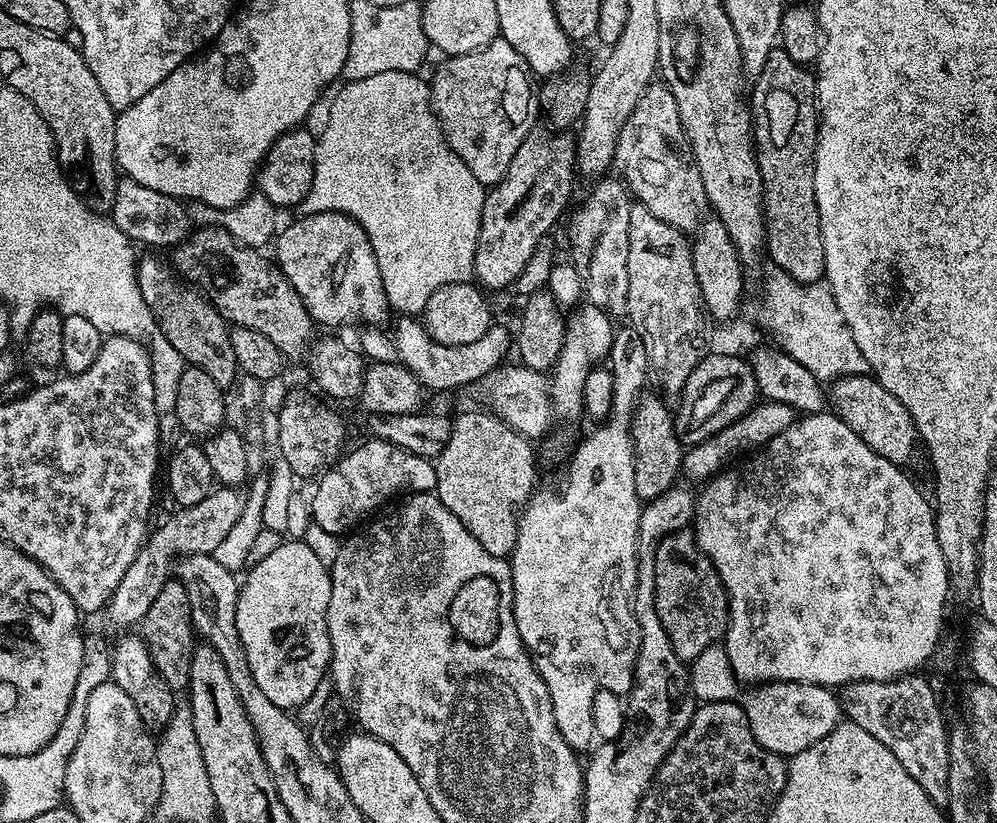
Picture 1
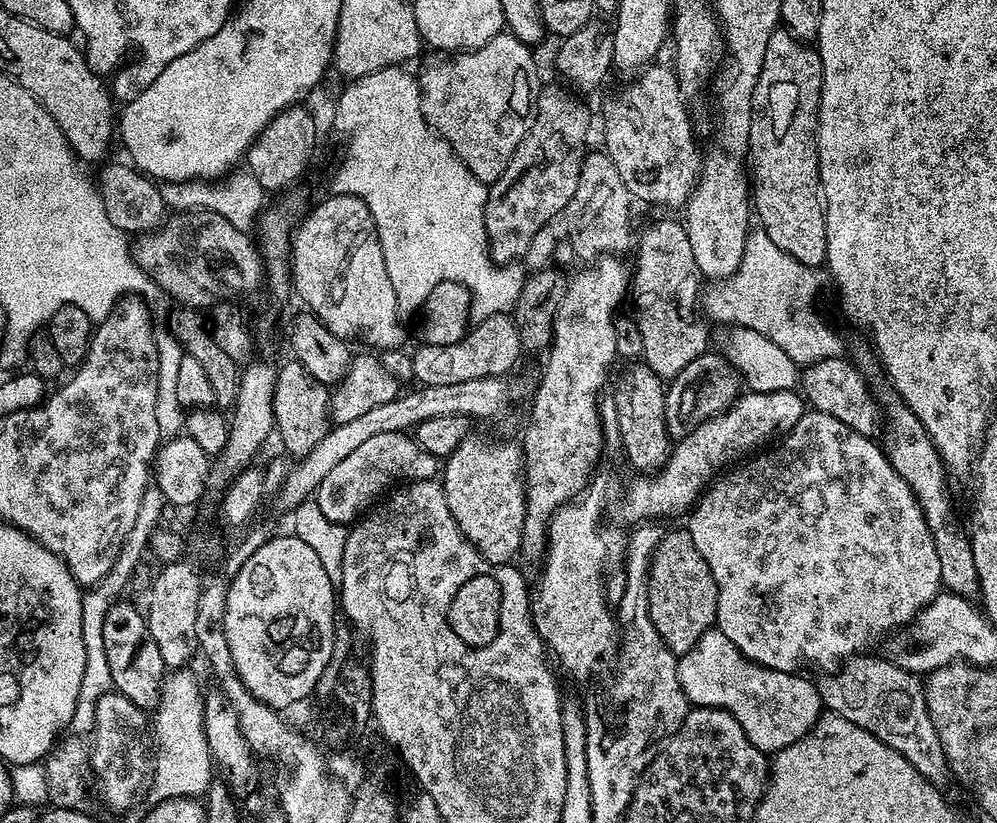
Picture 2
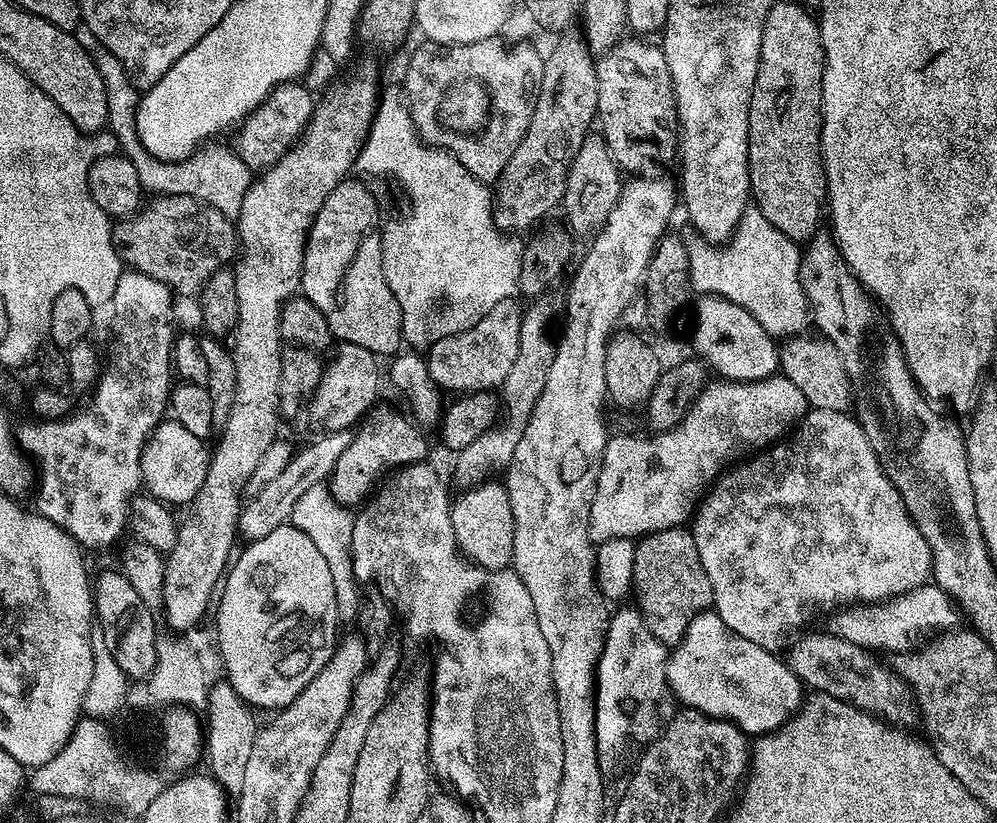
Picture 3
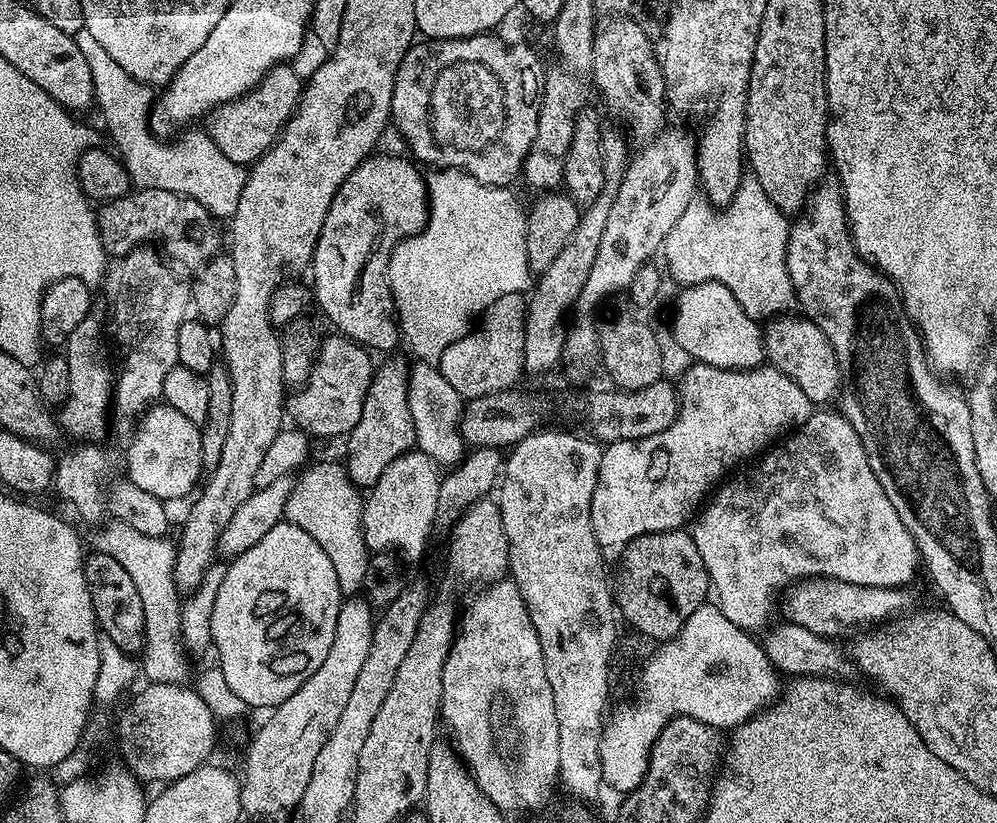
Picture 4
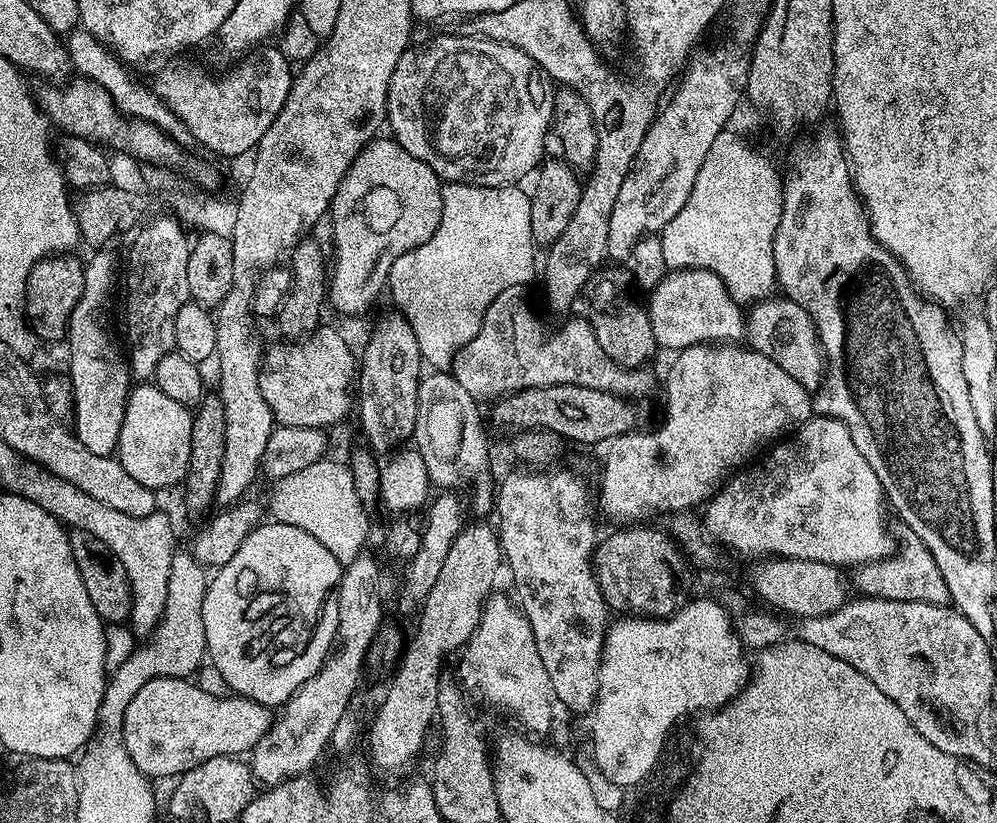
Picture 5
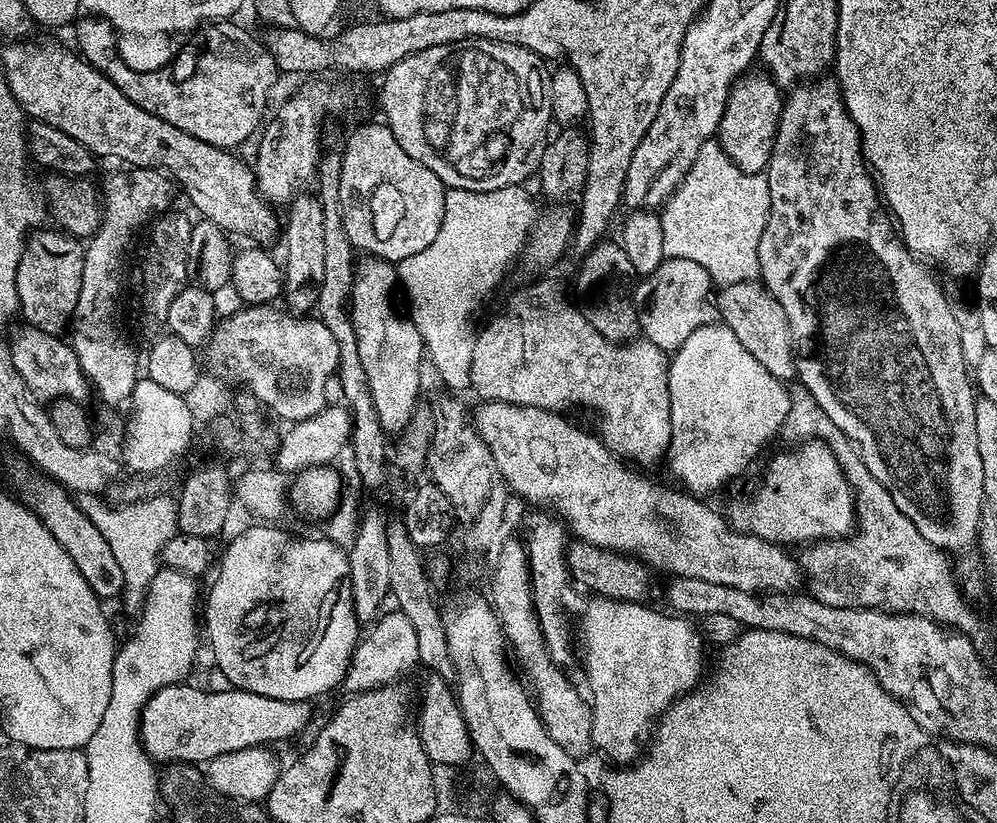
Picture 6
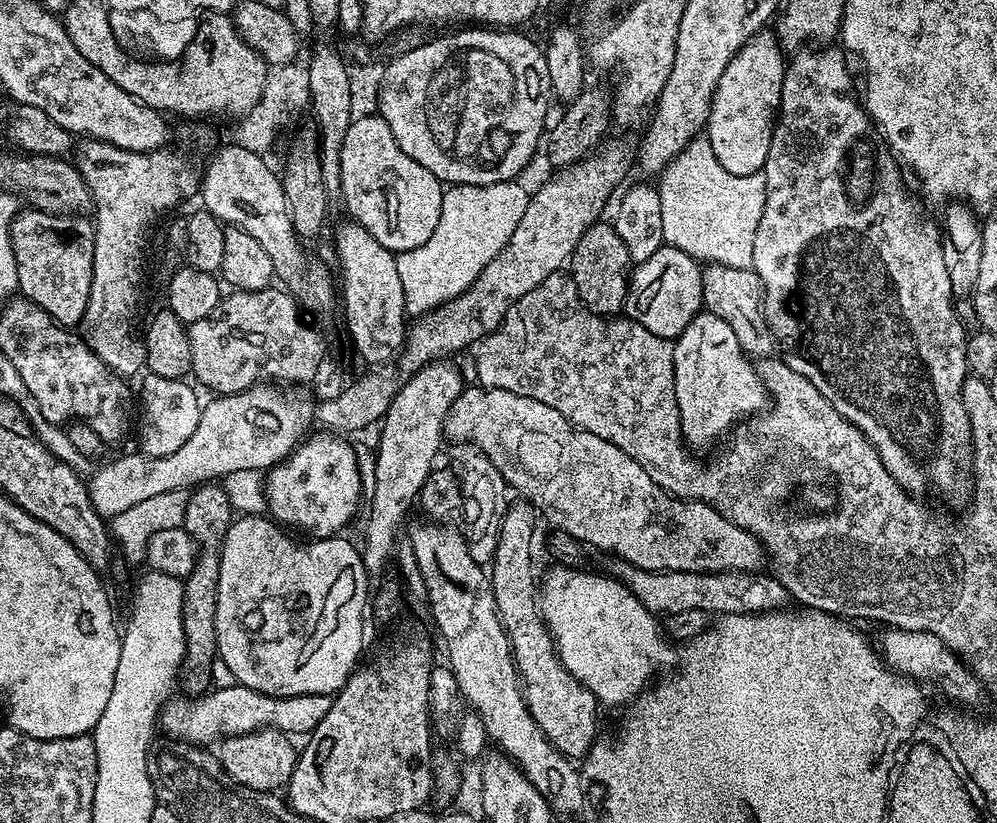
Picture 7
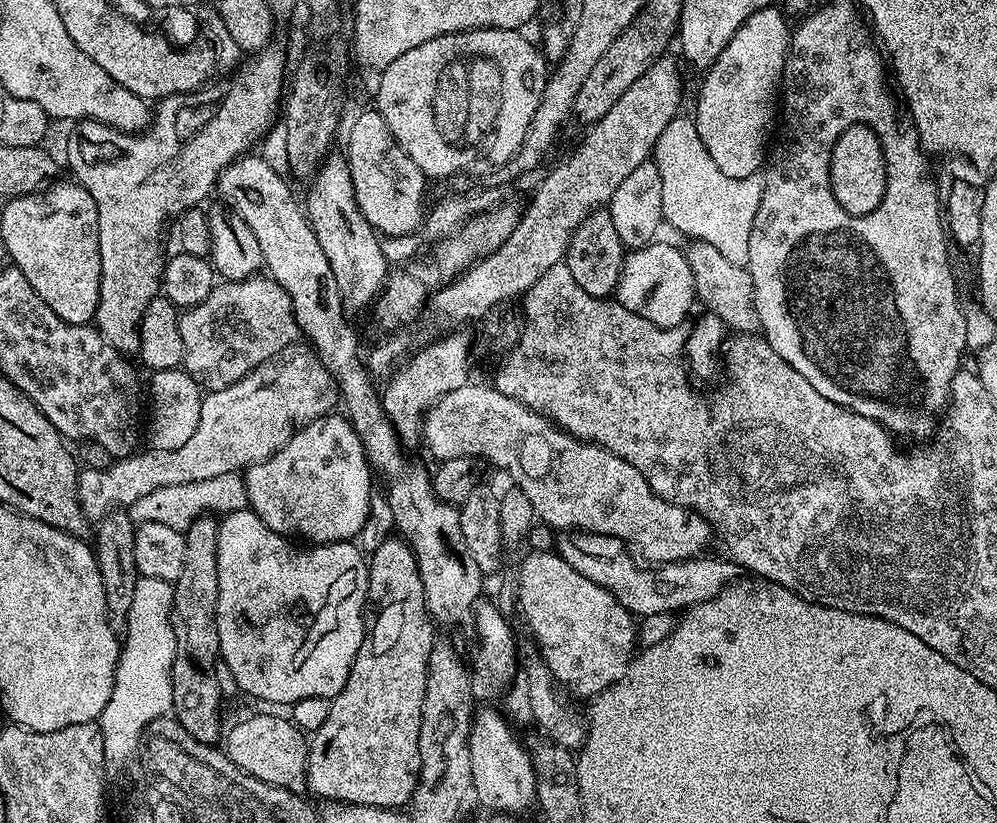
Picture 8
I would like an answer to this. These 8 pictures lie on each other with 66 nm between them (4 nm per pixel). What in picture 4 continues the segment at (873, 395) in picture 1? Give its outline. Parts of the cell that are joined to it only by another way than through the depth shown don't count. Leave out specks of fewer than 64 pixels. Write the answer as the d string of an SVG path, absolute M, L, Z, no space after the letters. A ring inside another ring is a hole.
M785 314L767 321L764 333L764 354L767 363L798 384L813 406L835 401L840 391L840 371L830 338L813 320L803 314Z

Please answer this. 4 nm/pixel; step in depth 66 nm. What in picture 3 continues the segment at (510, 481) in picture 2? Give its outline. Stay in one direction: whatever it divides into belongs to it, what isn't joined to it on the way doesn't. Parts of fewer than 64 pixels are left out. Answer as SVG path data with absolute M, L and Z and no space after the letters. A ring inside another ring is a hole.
M485 482L478 484L459 493L460 497L451 501L452 513L450 522L454 526L454 538L456 545L460 547L460 555L471 560L480 568L491 572L497 572L509 567L512 563L512 551L514 550L514 514L510 510L510 498L508 492L500 482Z

